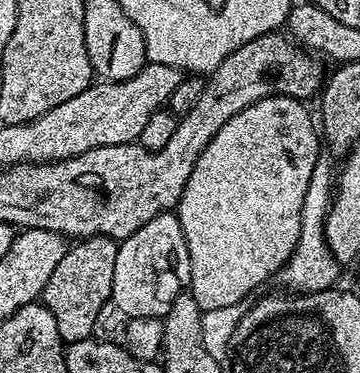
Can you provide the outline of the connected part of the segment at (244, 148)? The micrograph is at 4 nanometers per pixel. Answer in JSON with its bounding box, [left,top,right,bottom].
[177,97,321,310]

